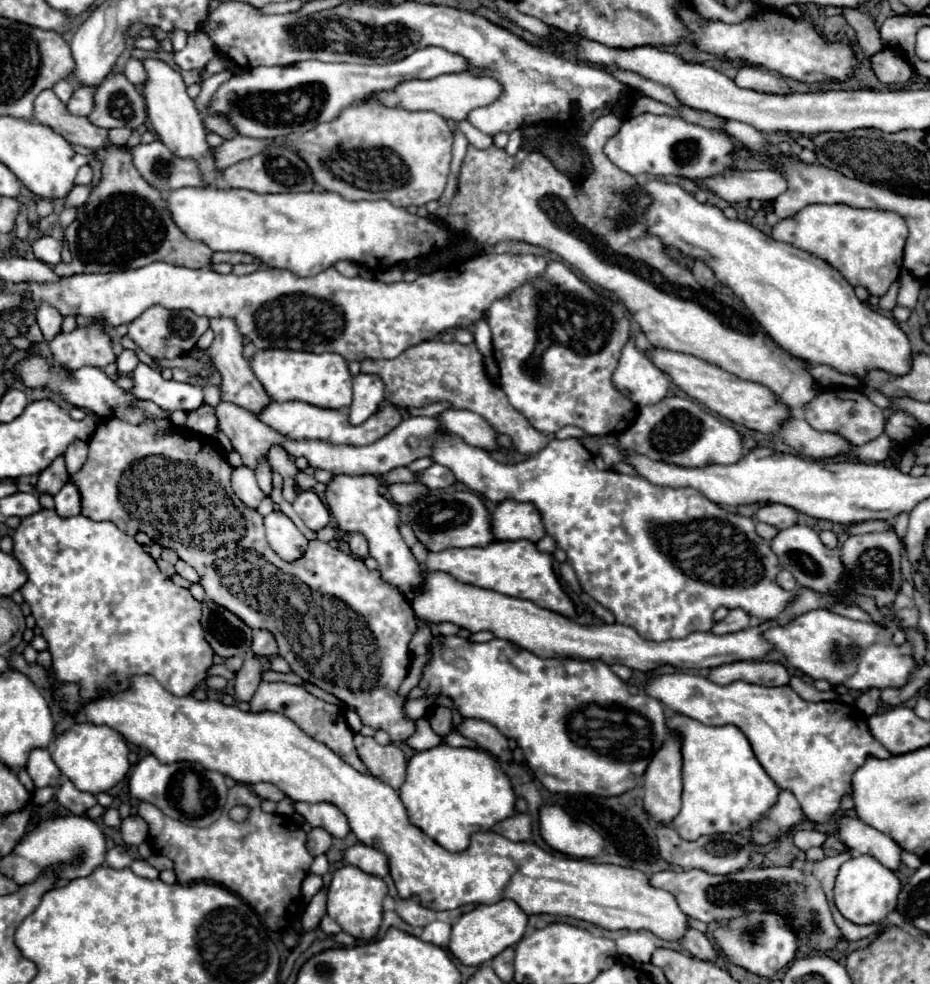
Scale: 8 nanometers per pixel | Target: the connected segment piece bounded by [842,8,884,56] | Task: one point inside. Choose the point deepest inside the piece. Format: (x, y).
(868, 38)

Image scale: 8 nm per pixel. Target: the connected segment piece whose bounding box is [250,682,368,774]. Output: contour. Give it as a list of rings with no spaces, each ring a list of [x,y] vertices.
[[[260,682],[254,698],[250,700],[250,706],[252,706],[252,712],[272,710],[272,712],[284,714],[286,718],[296,722],[300,726],[300,730],[304,730],[308,736],[326,744],[332,752],[336,752],[352,768],[356,768],[362,774],[368,772],[366,766],[360,762],[360,758],[356,754],[356,748],[354,748],[354,742],[352,742],[354,732],[348,728],[346,718],[344,718],[344,710],[340,706],[324,702],[324,700],[312,696],[310,692],[306,692],[302,686],[294,686],[294,684],[286,684],[286,682]]]

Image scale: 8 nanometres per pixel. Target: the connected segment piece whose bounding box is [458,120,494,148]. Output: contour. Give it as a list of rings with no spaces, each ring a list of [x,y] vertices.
[[[468,120],[460,122],[458,128],[464,132],[464,136],[468,138],[468,142],[470,142],[472,146],[476,146],[476,148],[488,148],[488,146],[494,142],[492,136],[484,134],[484,132],[480,132],[480,130],[476,130],[476,126],[472,126]]]

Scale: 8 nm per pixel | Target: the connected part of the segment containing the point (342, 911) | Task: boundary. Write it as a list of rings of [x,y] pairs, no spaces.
[[[342,866],[334,872],[328,886],[328,916],[334,918],[340,928],[360,940],[372,940],[382,922],[382,900],[388,894],[388,888],[380,876],[362,872],[356,866]]]

